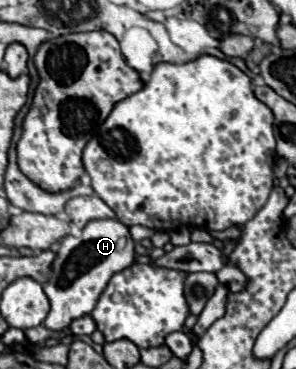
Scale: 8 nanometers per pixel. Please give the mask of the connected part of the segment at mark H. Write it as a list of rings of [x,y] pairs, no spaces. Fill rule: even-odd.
[[[118,219],[90,221],[80,237],[68,235],[60,241],[60,249],[56,251],[56,259],[52,263],[52,273],[48,281],[42,285],[46,297],[50,299],[50,313],[44,319],[44,327],[50,331],[62,331],[70,327],[70,323],[78,317],[88,315],[100,293],[104,291],[110,277],[134,263],[134,241],[126,225]]]

